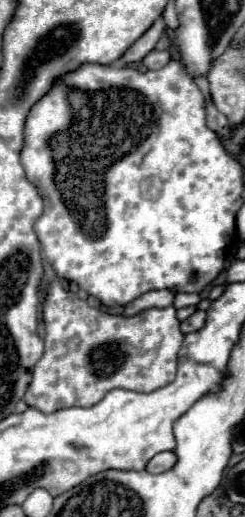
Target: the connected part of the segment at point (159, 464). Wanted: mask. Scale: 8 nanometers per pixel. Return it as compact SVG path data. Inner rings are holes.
M163 451L163 453L157 453L149 463L147 463L147 471L149 473L163 473L167 469L171 469L175 465L177 457L173 451Z

